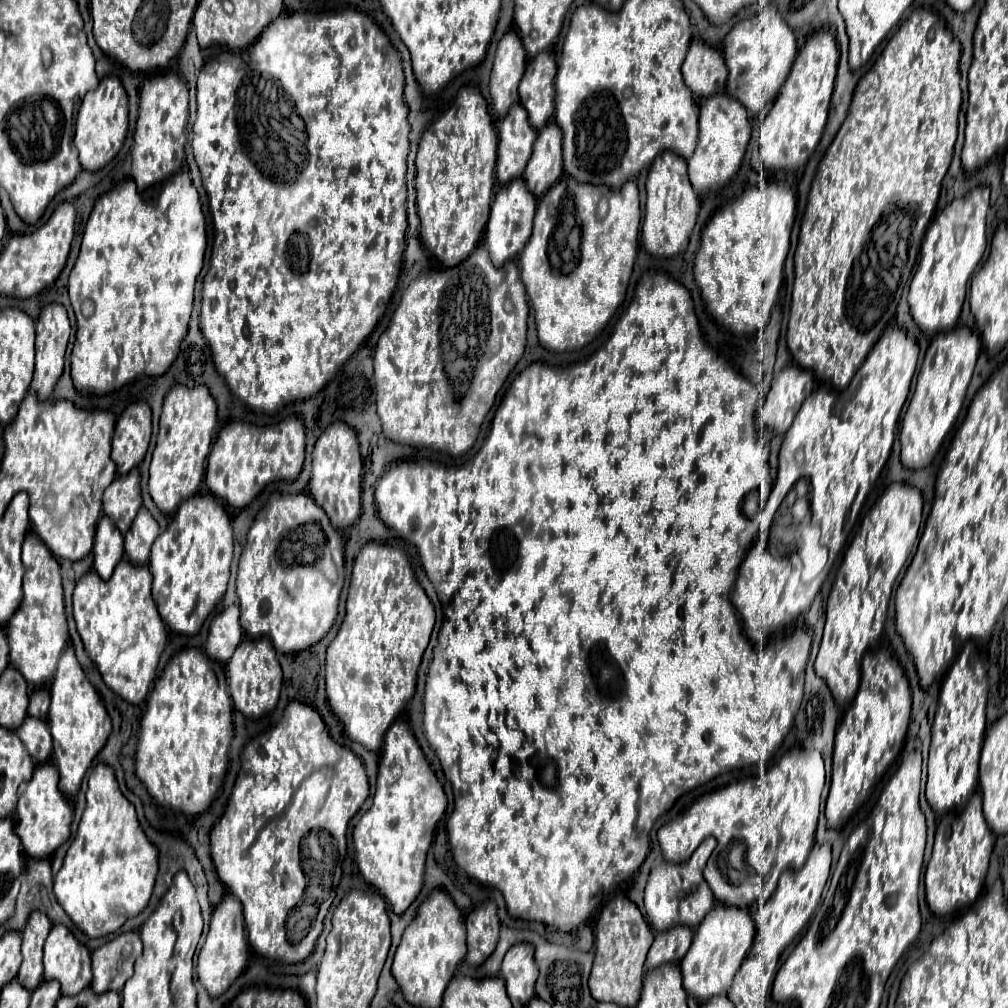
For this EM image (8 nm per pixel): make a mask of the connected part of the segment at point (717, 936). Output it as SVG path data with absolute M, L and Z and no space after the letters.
M716 905L708 911L704 921L694 931L694 941L690 945L690 953L680 961L684 989L688 995L698 997L700 1001L708 1001L716 995L722 995L732 985L734 973L740 963L752 949L754 941L754 919L748 911L728 905Z

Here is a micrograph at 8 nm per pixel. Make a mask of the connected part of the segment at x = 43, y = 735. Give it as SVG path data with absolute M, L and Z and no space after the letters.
M26 715L24 723L18 727L16 733L36 763L46 763L50 759L52 737L50 737L48 723L44 719Z

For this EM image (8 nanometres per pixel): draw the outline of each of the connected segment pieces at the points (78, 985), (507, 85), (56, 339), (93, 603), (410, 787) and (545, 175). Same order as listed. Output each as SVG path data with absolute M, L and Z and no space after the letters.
M54 925L44 943L44 979L60 981L62 995L80 993L92 981L90 951L64 925Z
M508 29L498 43L494 69L490 77L490 95L498 115L506 115L510 105L518 101L518 85L526 69L526 49L514 29Z
M50 303L42 309L36 323L36 367L32 391L46 401L64 369L64 353L70 339L70 321L64 305Z
M120 561L112 573L112 579L108 583L100 583L98 573L90 569L74 589L74 619L78 625L78 633L84 641L84 647L90 655L90 659L98 665L106 685L118 693L122 699L126 699L132 705L138 705L146 699L154 677L160 653L166 645L166 625L162 623L162 617L158 613L158 607L152 597L152 573L148 565L132 565L130 561Z
M406 719L396 721L384 739L378 783L372 807L354 827L356 863L364 879L374 885L396 913L408 909L422 889L426 851L436 823L446 809L446 795Z
M550 121L538 131L538 139L534 143L532 157L524 171L524 181L528 189L540 197L544 189L550 189L554 181L564 173L562 163L562 129Z

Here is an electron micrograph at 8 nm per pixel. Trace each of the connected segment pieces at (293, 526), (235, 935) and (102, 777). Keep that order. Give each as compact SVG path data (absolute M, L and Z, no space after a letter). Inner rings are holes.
M302 491L294 495L272 493L264 507L258 511L238 565L236 595L240 599L240 623L244 631L252 637L266 635L272 639L272 645L280 653L302 651L318 643L334 625L338 615L338 597L344 583L344 541L340 531L330 523L324 509L320 509L312 495ZM330 573L336 573L336 581L330 579ZM288 613L294 621L288 621Z
M226 893L220 905L214 907L210 931L198 955L198 981L204 985L204 989L212 997L218 997L244 971L246 963L248 963L248 941L246 941L246 931L244 931L242 905L238 899L234 899L234 895Z
M98 763L88 779L86 809L62 869L54 877L54 897L88 937L120 929L148 905L158 873L158 847L142 831L134 805L122 795L114 769Z

